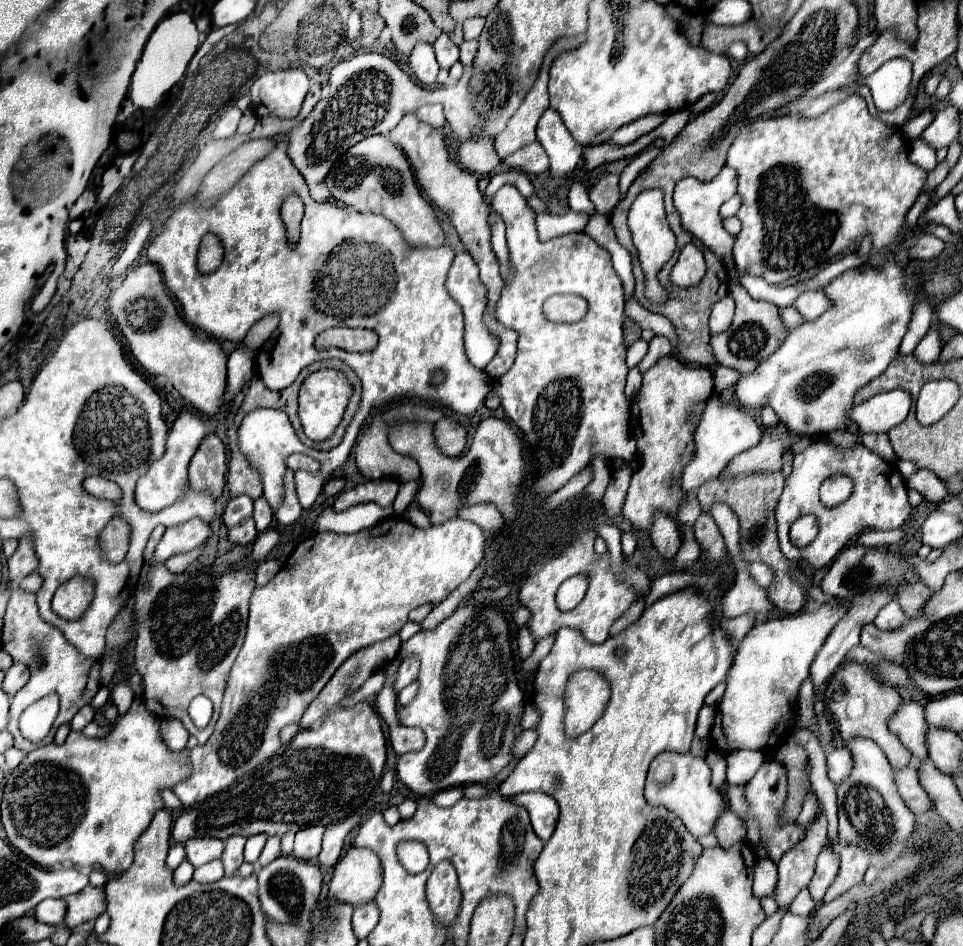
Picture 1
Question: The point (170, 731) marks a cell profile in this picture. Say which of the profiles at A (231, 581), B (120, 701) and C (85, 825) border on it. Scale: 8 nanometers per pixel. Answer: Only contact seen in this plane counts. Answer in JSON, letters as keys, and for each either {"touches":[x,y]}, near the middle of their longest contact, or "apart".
{"A":{"touches":[180,721]},"B":"apart","C":{"touches":[165,743]}}

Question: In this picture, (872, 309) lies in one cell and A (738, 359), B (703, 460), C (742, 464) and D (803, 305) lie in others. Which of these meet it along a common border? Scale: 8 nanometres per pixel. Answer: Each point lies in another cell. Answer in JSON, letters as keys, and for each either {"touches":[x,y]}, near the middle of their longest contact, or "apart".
{"A":{"touches":[765,356]},"B":{"touches":[741,407]},"C":{"touches":[790,428]},"D":{"touches":[824,310]}}

